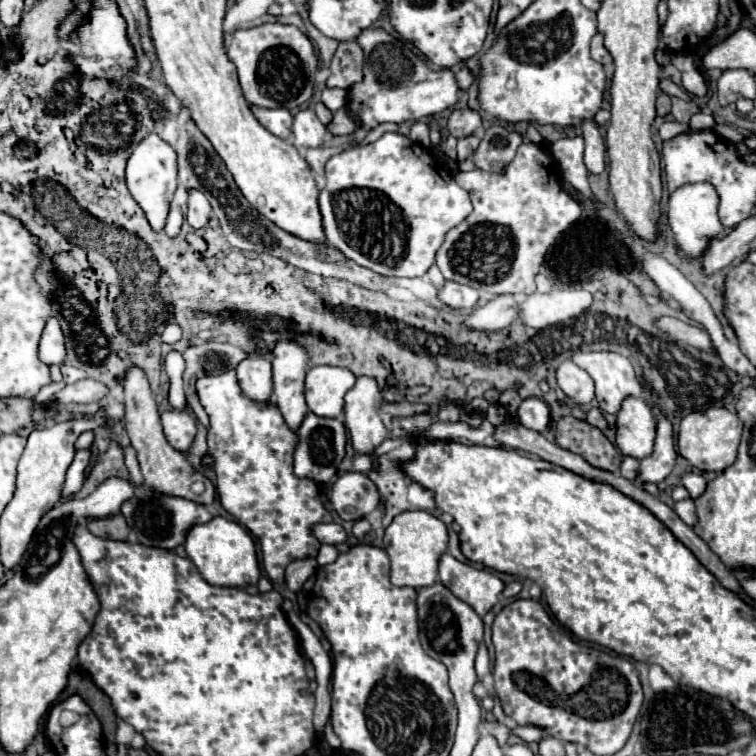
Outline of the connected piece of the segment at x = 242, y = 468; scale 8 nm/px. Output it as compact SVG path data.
M234 370L198 378L196 392L210 416L208 450L216 460L214 470L220 502L260 542L268 578L276 584L284 584L284 568L292 560L318 554L320 542L310 534L310 528L318 522L332 520L320 502L318 484L294 476L294 448L298 436L286 428L276 406L254 404L254 400L242 396Z

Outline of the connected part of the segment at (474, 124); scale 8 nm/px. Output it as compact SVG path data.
M454 110L448 118L448 132L454 136L454 138L462 138L462 136L472 136L474 132L478 132L478 128L482 126L480 122L480 116L478 112L474 110Z

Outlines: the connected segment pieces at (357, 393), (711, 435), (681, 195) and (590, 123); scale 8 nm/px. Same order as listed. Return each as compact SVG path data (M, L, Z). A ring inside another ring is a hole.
M360 376L356 386L346 394L344 426L350 432L356 454L372 452L386 438L388 430L380 418L380 404L378 382L370 376Z
M708 408L704 412L690 412L678 430L678 452L702 472L722 472L734 464L738 442L742 434L742 420L726 408Z
M708 182L684 184L682 188L676 188L674 192L670 192L666 214L668 214L668 226L672 228L680 250L688 258L692 258L692 256L698 258L706 250L708 242L714 236L718 236L722 230L722 222L718 218L718 192Z
M586 120L582 124L582 128L584 128L584 142L586 142L584 164L586 164L590 174L602 174L604 168L606 168L606 162L604 162L606 146L604 146L604 140L602 140L600 132L596 130L598 124L594 120Z

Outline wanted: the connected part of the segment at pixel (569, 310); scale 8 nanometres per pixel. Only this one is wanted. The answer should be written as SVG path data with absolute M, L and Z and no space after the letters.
M564 286L548 294L532 294L522 304L520 320L532 328L562 324L568 318L578 318L592 306L592 294L584 288Z

